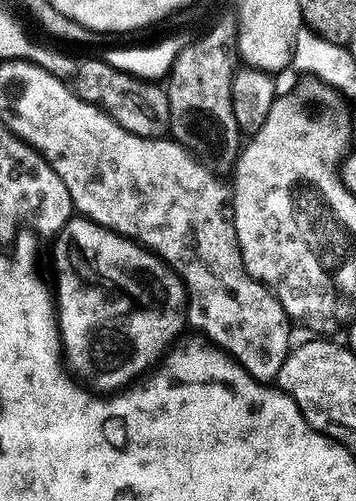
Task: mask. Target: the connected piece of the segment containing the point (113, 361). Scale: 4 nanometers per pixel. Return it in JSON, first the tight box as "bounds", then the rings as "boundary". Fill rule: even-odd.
{"bounds":[54,276,188,394],"boundary":[[[88,276],[80,284],[72,280],[72,296],[54,296],[63,359],[77,381],[100,394],[127,389],[163,361],[169,349],[181,339],[180,331],[185,331],[188,302],[187,292],[180,296],[172,292],[176,304],[136,304],[124,288],[116,292],[108,284],[112,280],[100,280],[100,276],[92,280]],[[108,292],[112,292],[112,300],[108,300]]]}

